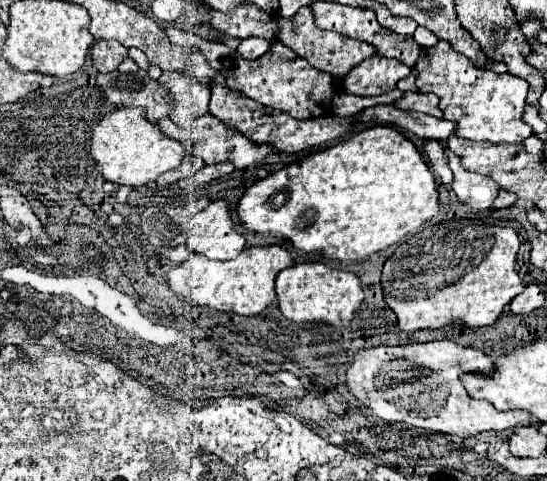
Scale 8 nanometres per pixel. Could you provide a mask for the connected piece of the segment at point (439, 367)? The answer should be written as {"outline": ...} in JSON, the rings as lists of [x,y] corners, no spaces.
{"outline":[[[435,339],[427,343],[407,343],[407,345],[381,345],[381,347],[369,347],[359,349],[355,353],[355,361],[349,365],[345,373],[345,387],[361,399],[365,407],[369,407],[377,417],[401,421],[413,427],[421,427],[435,433],[449,433],[459,437],[471,437],[481,431],[503,431],[517,425],[531,425],[531,415],[527,411],[497,411],[487,401],[477,401],[467,395],[463,383],[459,381],[459,375],[467,371],[475,373],[491,373],[493,371],[493,359],[487,357],[483,351],[473,347],[463,347],[451,339]]]}

